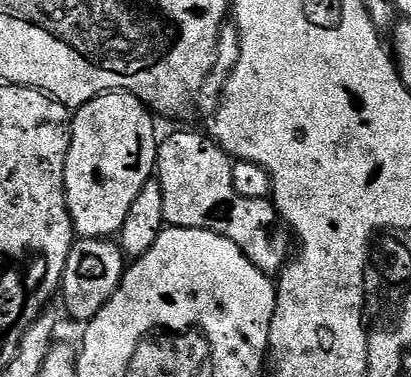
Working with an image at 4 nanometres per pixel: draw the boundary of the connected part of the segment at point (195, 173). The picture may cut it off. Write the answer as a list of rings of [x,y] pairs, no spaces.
[[[181,130],[157,147],[157,168],[155,178],[161,182],[163,190],[163,216],[169,226],[191,228],[192,230],[213,230],[231,240],[262,272],[270,276],[280,275],[290,261],[289,249],[294,249],[295,238],[281,218],[277,207],[269,198],[251,200],[239,196],[233,183],[233,162],[230,155],[221,149],[212,137],[204,138],[201,134],[192,134]]]

